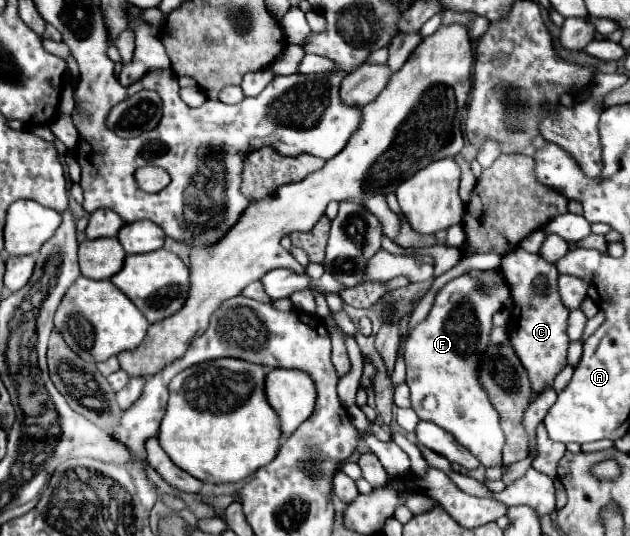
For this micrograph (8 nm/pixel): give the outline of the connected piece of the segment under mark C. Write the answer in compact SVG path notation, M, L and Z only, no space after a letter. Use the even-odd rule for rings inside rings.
M516 248L510 256L506 256L500 264L500 270L506 276L506 282L510 284L514 300L512 318L508 322L508 338L516 356L528 372L532 392L540 394L554 384L558 372L562 372L562 368L566 366L566 350L570 344L566 336L566 322L570 310L560 302L558 296L558 270L556 266L544 262L538 254L528 254L522 248ZM540 276L546 278L546 290L542 292L536 290L536 278Z

